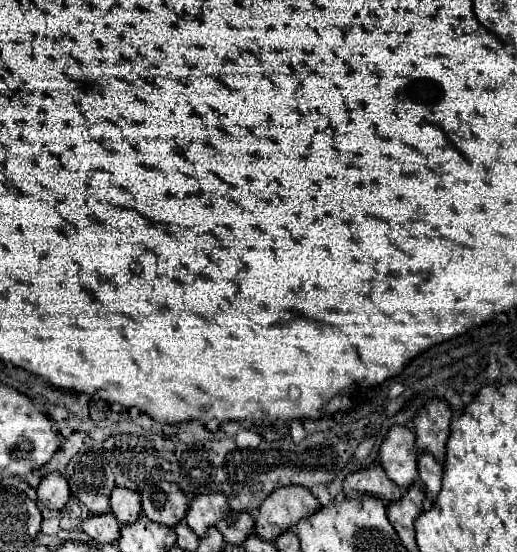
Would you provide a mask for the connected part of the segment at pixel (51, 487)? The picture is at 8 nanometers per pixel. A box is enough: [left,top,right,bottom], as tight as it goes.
[37,472,71,510]

